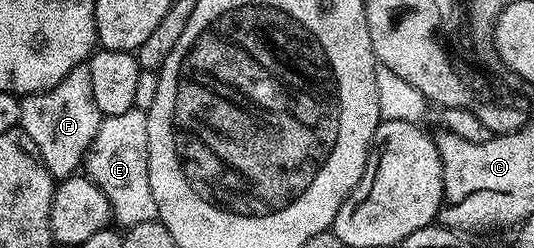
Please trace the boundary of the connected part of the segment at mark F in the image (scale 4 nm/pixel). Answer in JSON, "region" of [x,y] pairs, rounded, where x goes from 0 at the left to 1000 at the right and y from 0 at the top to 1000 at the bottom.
{"region":[[[161,258],[146,262],[107,343],[77,379],[41,395],[37,516],[67,577],[97,718],[118,726],[139,710],[154,669],[172,565],[180,552],[191,460],[174,411],[174,359]]]}

